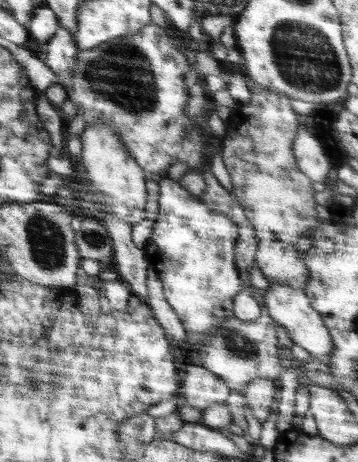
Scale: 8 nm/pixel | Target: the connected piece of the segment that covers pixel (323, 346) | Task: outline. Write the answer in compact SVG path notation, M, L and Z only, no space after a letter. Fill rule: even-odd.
M270 283L268 291L264 294L264 302L270 319L274 323L284 326L296 345L300 345L320 361L330 363L330 355L334 351L333 337L324 323L323 315L311 305L311 299L308 298L306 291L292 288L288 285L278 285Z

